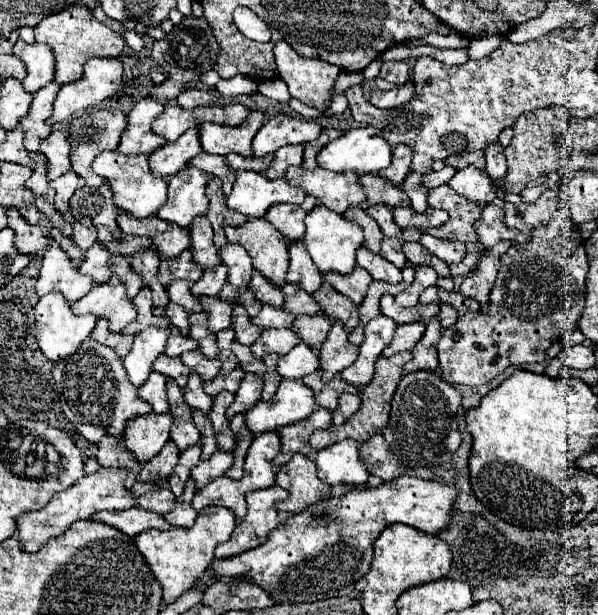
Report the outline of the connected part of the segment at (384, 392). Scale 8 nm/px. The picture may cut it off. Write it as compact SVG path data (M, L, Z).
M395 353L393 357L389 359L377 359L377 365L375 365L375 377L373 381L361 391L361 409L349 419L345 421L345 425L331 425L329 429L325 431L317 431L309 437L309 447L311 451L319 451L319 449L325 449L341 439L353 439L357 443L365 443L373 433L379 433L387 423L389 423L389 409L391 409L391 399L393 399L393 393L401 381L401 371L403 371L403 365L411 359L411 353Z

